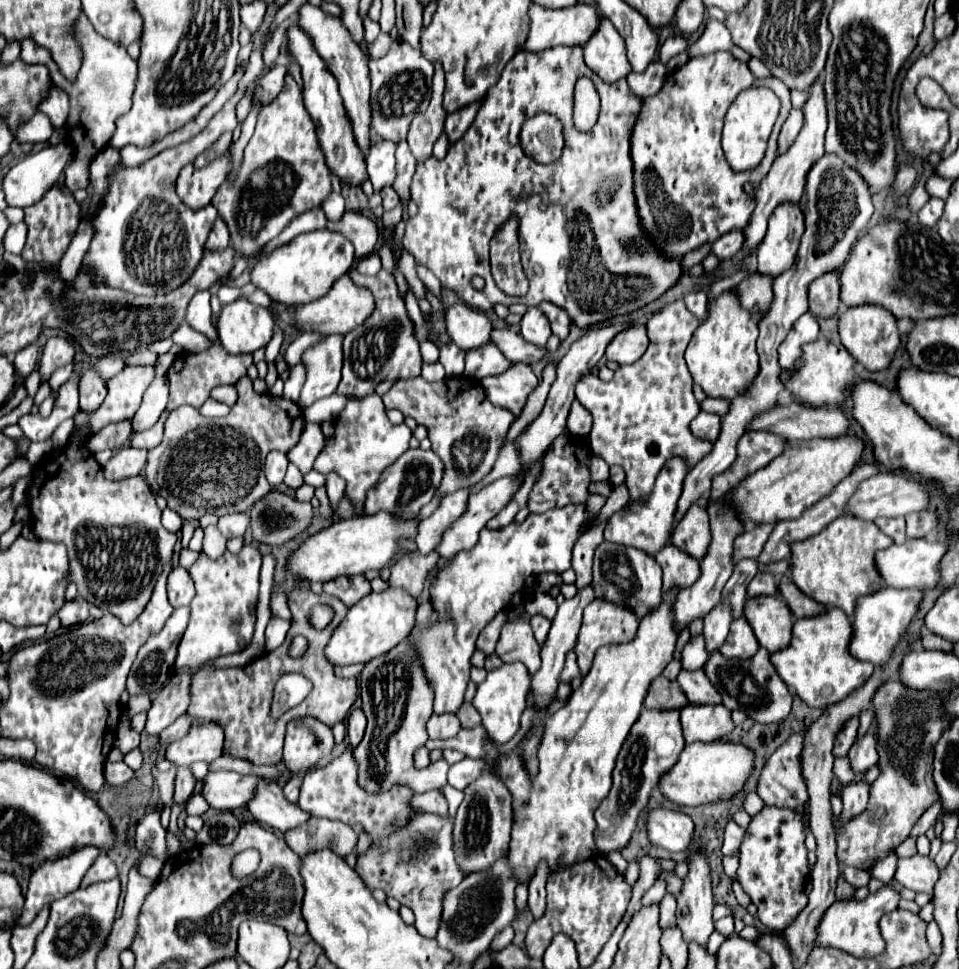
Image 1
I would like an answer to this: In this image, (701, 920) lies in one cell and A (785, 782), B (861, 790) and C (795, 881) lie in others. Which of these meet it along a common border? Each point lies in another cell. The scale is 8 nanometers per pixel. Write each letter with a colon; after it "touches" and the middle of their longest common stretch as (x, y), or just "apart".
A: apart
B: apart
C: apart

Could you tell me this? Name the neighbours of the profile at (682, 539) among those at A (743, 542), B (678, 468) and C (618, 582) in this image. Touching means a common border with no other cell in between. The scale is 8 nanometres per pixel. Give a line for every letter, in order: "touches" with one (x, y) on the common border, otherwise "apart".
A: apart
B: touches (671, 534)
C: apart

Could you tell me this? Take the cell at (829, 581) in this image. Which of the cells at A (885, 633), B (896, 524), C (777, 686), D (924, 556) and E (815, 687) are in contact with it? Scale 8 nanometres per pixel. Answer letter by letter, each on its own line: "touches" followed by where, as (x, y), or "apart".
A: touches (861, 596)
B: touches (883, 532)
C: apart
D: touches (876, 567)
E: touches (840, 610)

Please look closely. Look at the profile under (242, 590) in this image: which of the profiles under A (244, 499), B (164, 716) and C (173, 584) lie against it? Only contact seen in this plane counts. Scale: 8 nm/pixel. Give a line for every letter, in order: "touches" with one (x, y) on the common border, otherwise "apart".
A: apart
B: touches (184, 669)
C: touches (193, 585)

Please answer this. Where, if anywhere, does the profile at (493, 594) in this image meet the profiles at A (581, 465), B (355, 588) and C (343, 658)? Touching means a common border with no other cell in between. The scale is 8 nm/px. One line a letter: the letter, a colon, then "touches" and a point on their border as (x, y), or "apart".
A: touches (557, 507)
B: apart
C: touches (410, 631)

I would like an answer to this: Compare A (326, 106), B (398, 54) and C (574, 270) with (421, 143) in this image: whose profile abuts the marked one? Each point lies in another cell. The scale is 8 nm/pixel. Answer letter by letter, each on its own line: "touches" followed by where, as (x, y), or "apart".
A: apart
B: touches (427, 104)
C: touches (425, 159)

